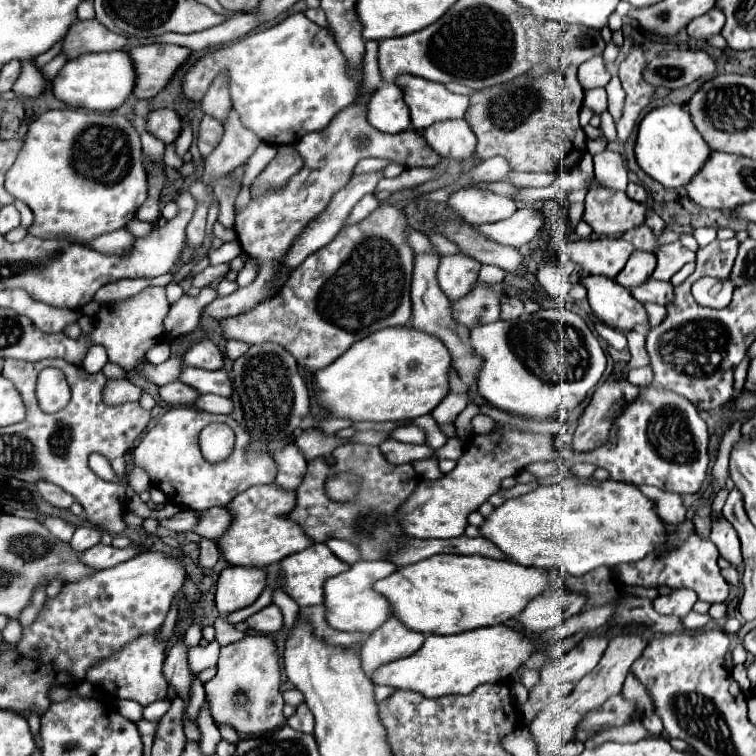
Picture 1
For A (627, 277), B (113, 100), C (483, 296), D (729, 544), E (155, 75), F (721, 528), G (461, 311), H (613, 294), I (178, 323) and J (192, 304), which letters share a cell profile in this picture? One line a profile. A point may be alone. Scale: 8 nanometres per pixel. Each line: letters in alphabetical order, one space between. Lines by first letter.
A
B
C G
D F
E
H
I J

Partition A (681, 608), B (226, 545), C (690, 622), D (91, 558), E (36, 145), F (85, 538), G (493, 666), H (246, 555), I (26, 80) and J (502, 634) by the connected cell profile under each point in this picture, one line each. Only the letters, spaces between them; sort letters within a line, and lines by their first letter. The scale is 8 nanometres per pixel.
A
B H
C
D
E
F
G J
I

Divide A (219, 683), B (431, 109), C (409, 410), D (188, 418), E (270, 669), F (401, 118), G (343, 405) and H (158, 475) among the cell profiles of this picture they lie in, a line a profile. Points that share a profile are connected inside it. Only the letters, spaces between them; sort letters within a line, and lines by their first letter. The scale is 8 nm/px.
A E
B
C G
D H
F

